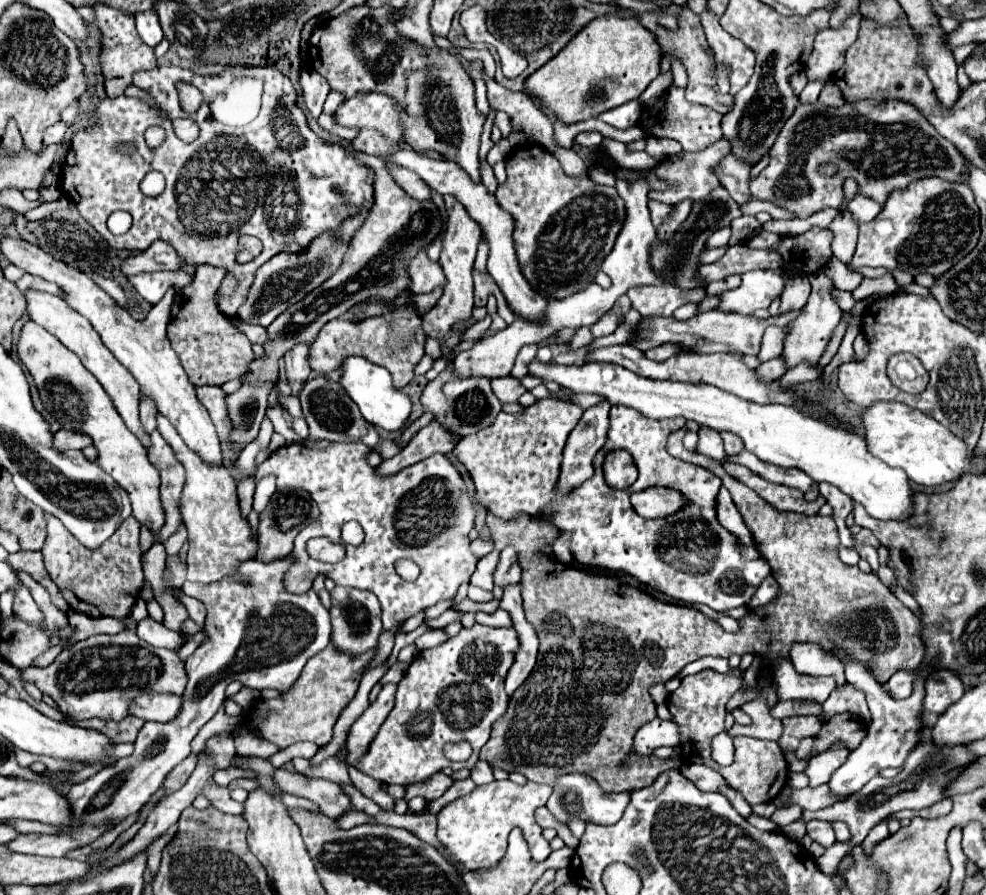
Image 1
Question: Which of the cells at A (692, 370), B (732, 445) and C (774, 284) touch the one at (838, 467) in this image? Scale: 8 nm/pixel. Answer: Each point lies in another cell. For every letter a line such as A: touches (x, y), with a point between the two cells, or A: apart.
A: touches (692, 382)
B: touches (735, 436)
C: apart

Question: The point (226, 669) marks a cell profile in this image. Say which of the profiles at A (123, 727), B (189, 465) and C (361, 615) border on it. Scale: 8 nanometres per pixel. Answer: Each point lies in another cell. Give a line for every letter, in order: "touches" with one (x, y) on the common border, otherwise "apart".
A: touches (138, 731)
B: touches (223, 576)
C: touches (330, 627)

